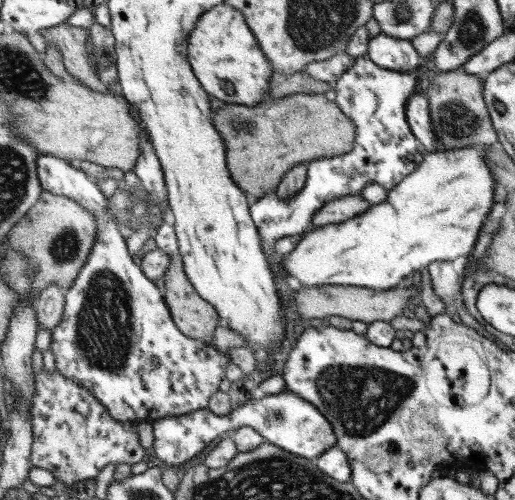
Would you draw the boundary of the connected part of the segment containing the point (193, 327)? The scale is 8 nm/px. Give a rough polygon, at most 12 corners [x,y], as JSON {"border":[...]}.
{"border":[[172,255],[164,297],[177,328],[212,341],[217,308],[195,289],[184,258]]}

